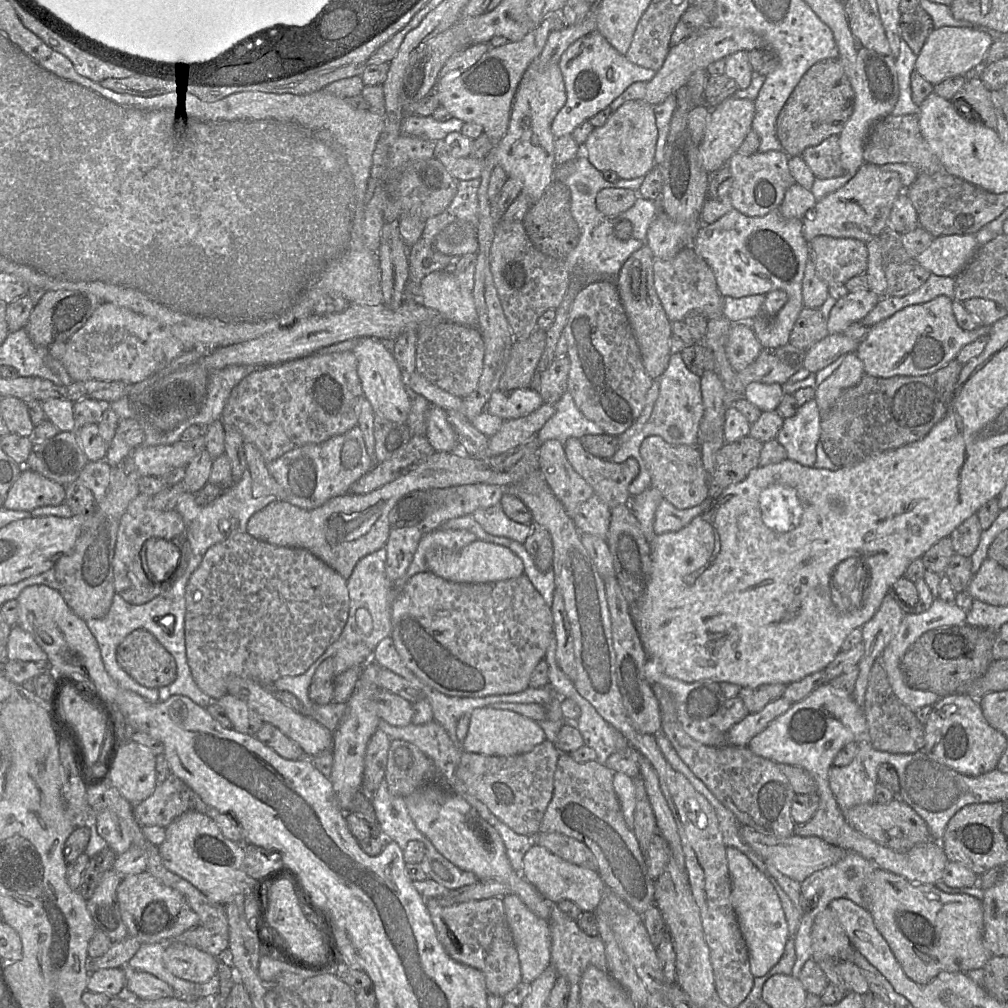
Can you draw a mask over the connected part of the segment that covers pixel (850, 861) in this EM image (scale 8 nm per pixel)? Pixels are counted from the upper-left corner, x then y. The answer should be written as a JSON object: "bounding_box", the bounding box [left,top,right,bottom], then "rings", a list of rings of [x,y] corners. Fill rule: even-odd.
{"bounding_box":[801,851,876,918],"rings":[[[848,851],[835,864],[815,871],[809,883],[801,886],[802,895],[810,903],[815,895],[819,896],[817,906],[812,910],[814,918],[837,898],[846,898],[865,907],[862,890],[866,879],[876,868],[876,864],[859,853]]]}

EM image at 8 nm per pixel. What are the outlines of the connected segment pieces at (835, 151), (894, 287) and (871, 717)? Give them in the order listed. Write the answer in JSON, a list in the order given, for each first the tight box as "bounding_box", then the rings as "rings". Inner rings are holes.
[{"bounding_box":[801,135,847,179],"rings":[[[832,135],[820,144],[806,148],[801,156],[815,178],[828,179],[847,173],[842,167],[840,154],[839,136]]]},{"bounding_box":[879,227,930,297],"rings":[[[891,227],[879,235],[882,267],[887,280],[887,295],[902,297],[917,290],[926,282],[930,272],[906,252],[902,234]]]},{"bounding_box":[864,656,925,754],"rings":[[[881,656],[874,662],[870,671],[865,694],[864,714],[870,735],[869,742],[876,750],[894,754],[910,754],[923,750],[925,728],[916,717],[915,712],[910,710],[895,695]]]}]

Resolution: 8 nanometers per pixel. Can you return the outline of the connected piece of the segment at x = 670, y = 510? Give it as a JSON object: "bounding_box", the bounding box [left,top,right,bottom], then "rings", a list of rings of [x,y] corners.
{"bounding_box":[654,498,711,535],"rings":[[[711,498],[701,504],[687,509],[678,509],[671,503],[662,499],[656,509],[654,518],[654,531],[656,535],[678,531],[688,525],[695,517],[706,511]]]}

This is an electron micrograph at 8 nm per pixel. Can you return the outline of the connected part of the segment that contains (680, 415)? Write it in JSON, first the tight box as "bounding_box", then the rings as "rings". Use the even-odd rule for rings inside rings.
{"bounding_box":[610,353,704,496],"rings":[[[675,353],[670,355],[668,366],[659,377],[659,383],[659,395],[648,421],[639,432],[621,444],[617,452],[610,459],[615,463],[622,463],[629,458],[637,460],[639,472],[629,486],[631,496],[640,494],[650,487],[649,471],[640,455],[640,446],[645,438],[660,436],[667,443],[673,445],[697,445],[698,428],[704,412],[700,376],[694,374],[686,367],[681,353]],[[672,426],[677,427],[681,431],[679,437],[672,437],[669,434],[669,428]]]}

